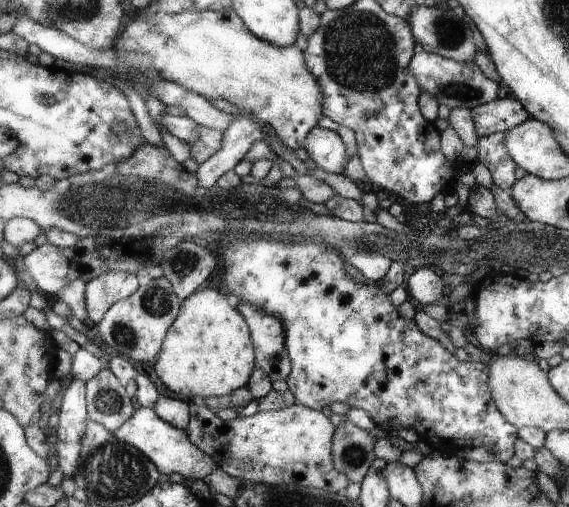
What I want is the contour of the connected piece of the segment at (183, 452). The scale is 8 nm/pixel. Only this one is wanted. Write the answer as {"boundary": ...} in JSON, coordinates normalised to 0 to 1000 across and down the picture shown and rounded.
{"boundary":[[[246,801],[230,822],[220,828],[213,842],[195,854],[202,856],[202,862],[213,872],[220,872],[255,895],[276,919],[283,935],[290,933],[299,939],[304,933],[315,933],[323,949],[330,945],[360,949],[367,937],[385,925],[381,909],[355,892],[330,864],[329,850],[285,828],[265,805]]]}

